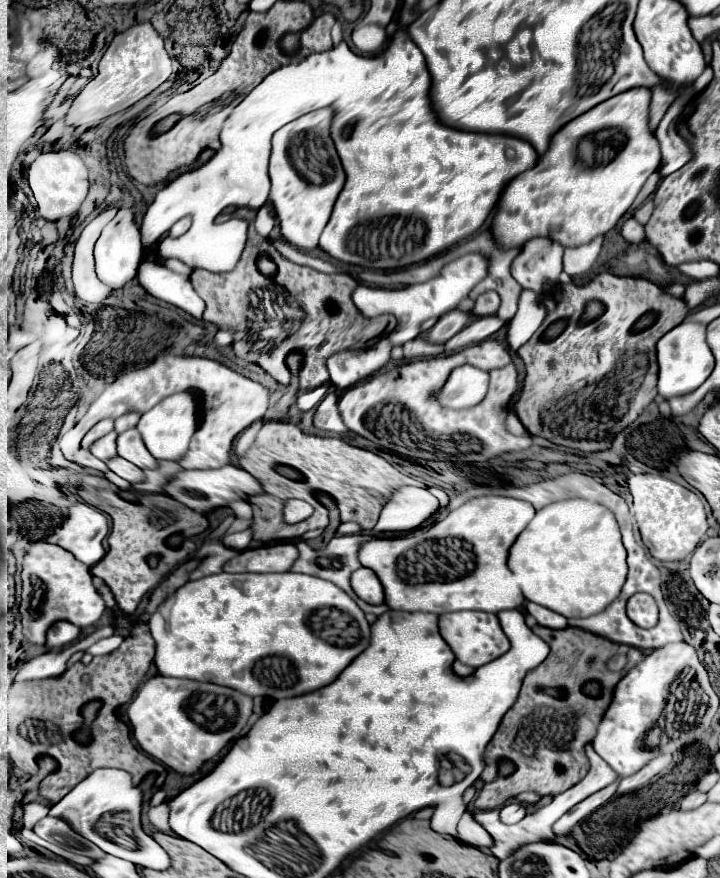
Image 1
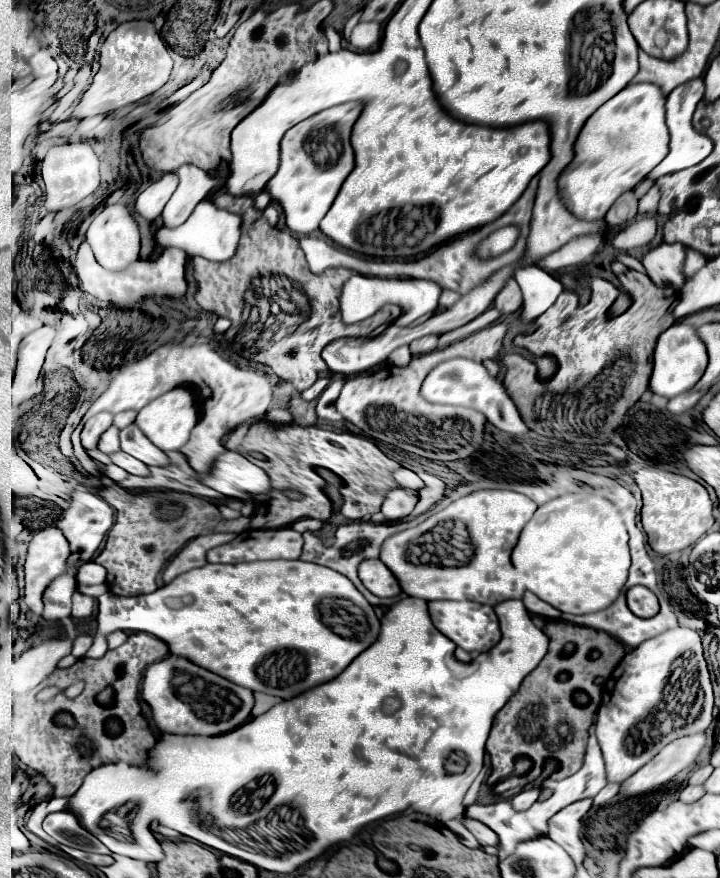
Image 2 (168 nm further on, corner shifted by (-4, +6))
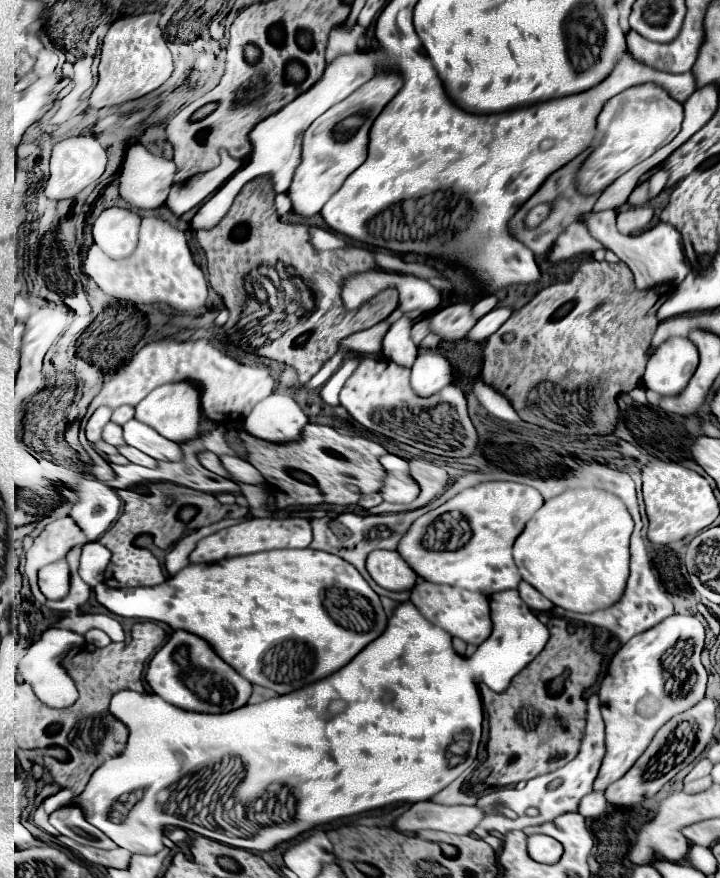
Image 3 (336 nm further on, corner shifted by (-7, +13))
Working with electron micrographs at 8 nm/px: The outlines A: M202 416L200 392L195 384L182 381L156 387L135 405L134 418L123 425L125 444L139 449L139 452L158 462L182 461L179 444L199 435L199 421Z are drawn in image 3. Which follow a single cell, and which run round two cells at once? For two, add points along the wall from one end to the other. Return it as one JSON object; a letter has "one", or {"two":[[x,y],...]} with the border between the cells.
{"A":{"two":[[134,418],[151,426],[163,436],[179,443]]}}

